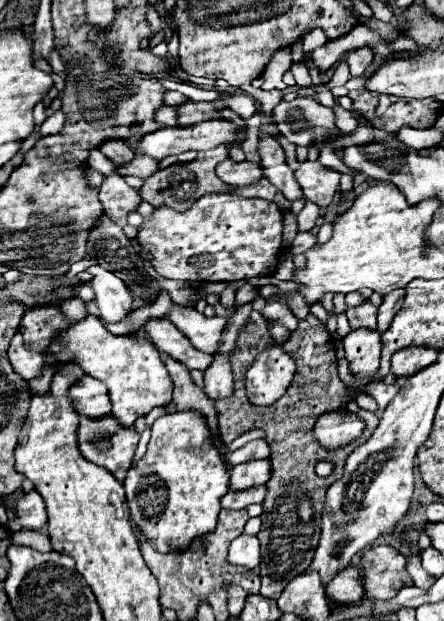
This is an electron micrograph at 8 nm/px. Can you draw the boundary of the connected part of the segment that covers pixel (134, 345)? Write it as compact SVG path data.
M88 314L70 328L58 332L48 350L54 350L54 354L64 362L76 362L86 374L106 384L112 414L122 426L132 426L138 416L172 402L172 382L168 370L160 358L160 352L144 334L114 336L106 330L100 318Z

